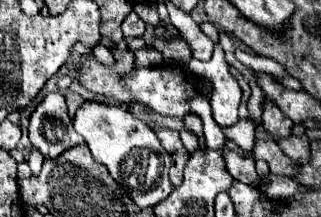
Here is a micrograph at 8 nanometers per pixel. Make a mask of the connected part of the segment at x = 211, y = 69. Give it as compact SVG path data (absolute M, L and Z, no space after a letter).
M220 43L214 45L214 55L208 63L192 59L186 69L194 75L194 65L200 67L200 73L208 77L208 81L214 85L214 93L210 95L210 105L214 113L214 121L220 127L230 127L238 123L238 107L242 99L242 89L234 75L228 69L228 63L224 59L224 49Z

